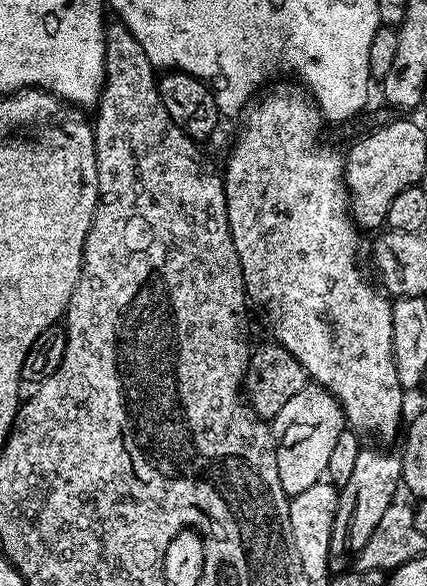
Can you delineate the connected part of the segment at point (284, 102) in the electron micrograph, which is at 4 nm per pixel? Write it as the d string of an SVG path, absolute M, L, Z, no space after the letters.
M276 88L269 96L261 95L247 109L244 120L244 137L236 144L236 149L228 156L228 165L222 171L224 193L226 194L226 206L228 207L228 225L230 234L234 238L234 246L238 250L238 258L244 275L244 290L249 301L264 307L272 328L276 331L275 343L280 344L306 370L309 381L320 384L340 403L340 409L344 412L347 427L361 437L377 436L380 440L392 440L396 435L401 435L400 419L404 416L404 396L406 389L398 382L398 370L394 370L394 326L392 325L393 301L383 291L374 287L373 281L364 277L360 269L360 235L361 229L352 219L348 188L344 185L344 158L345 153L331 148L328 144L321 144L320 124L322 117L319 108L307 95L299 96L296 92L287 92L284 88Z

